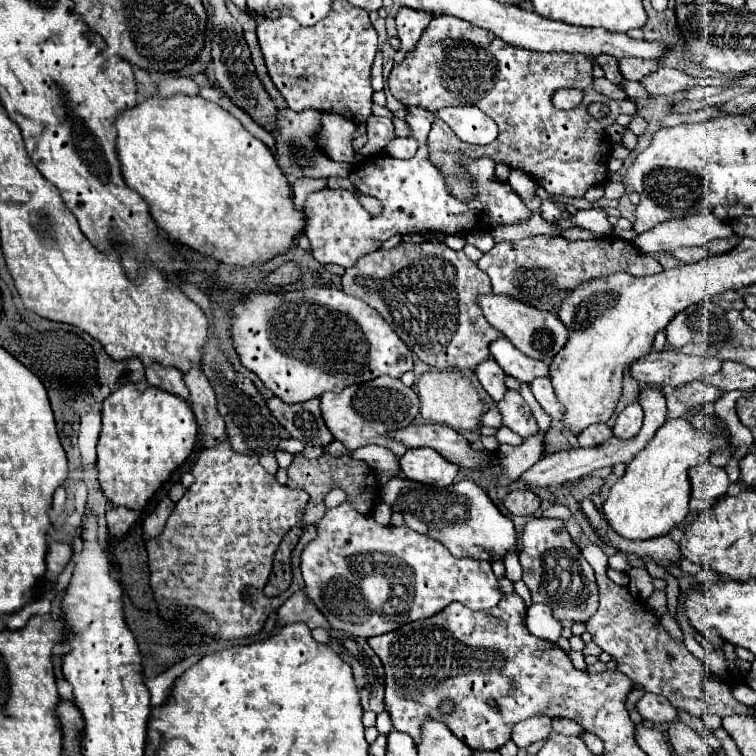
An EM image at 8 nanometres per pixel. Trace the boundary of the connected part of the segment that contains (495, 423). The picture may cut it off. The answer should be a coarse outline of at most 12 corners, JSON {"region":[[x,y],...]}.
{"region":[[495,403],[483,413],[481,425],[503,427],[501,413]]}

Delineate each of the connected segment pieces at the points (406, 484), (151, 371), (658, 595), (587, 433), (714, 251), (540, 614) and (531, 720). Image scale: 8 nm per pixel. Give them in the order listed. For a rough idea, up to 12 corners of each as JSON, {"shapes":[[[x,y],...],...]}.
{"shapes":[[[393,477],[383,501],[455,557],[503,559],[515,529],[473,481]],[[145,367],[149,385],[189,399],[181,371],[161,367]],[[655,591],[647,605],[659,615],[667,609],[665,591]],[[605,423],[589,425],[577,437],[581,447],[595,447],[611,439]],[[739,237],[715,239],[707,243],[709,255],[731,251],[739,243]],[[545,603],[527,609],[527,629],[541,639],[557,641],[561,623]],[[527,717],[513,725],[511,741],[527,747],[551,733],[551,719]]]}

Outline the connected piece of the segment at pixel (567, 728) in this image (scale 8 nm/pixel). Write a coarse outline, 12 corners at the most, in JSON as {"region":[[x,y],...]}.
{"region":[[553,719],[553,731],[563,735],[583,735],[571,719]]}

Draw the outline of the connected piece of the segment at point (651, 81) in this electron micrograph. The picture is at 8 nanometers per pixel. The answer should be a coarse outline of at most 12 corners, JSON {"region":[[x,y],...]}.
{"region":[[659,67],[641,85],[649,95],[673,95],[711,79],[683,71]]}

